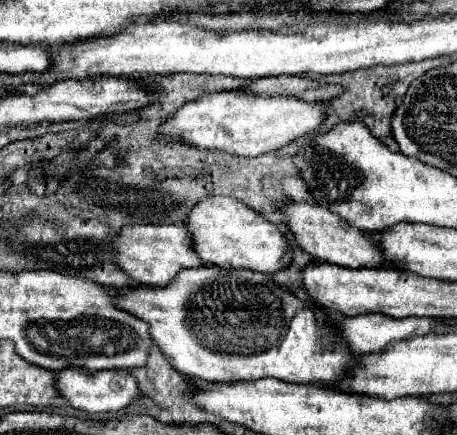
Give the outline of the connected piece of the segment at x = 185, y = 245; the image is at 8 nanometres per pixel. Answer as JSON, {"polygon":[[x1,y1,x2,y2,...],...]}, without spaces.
{"polygon":[[185,224,181,226,133,226,125,228,115,238,115,250,117,250,117,264,139,284,145,286,157,286,163,288,175,280,175,276,181,270,187,268,201,268,205,266,203,260,199,260,199,254,193,252,193,240,191,234,185,230]]}

